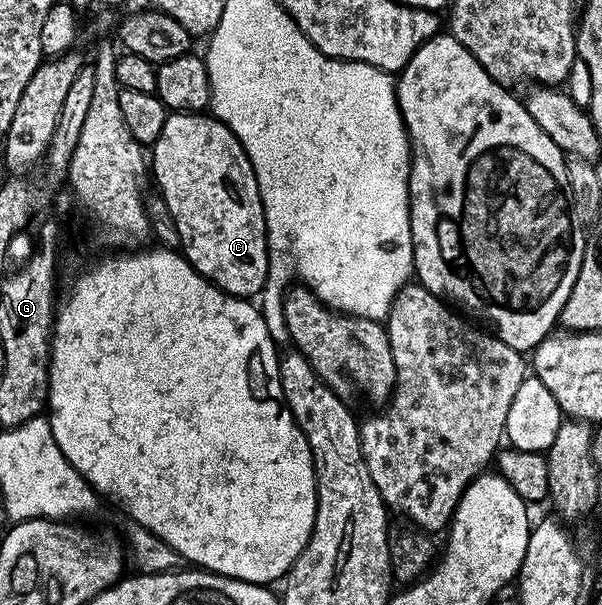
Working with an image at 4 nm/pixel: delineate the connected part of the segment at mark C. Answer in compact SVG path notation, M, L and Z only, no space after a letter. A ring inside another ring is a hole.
M173 112L166 115L163 122L163 134L159 134L159 138L151 146L151 152L153 152L153 176L157 179L158 186L161 187L158 188L159 195L167 202L167 210L179 230L181 248L185 259L189 261L191 267L200 276L206 276L211 284L214 284L216 288L223 289L224 292L228 292L229 295L242 298L256 297L264 289L265 279L269 277L269 239L265 237L265 211L261 205L257 175L239 142L239 138L235 138L233 131L223 121L214 118L212 115L195 112Z

